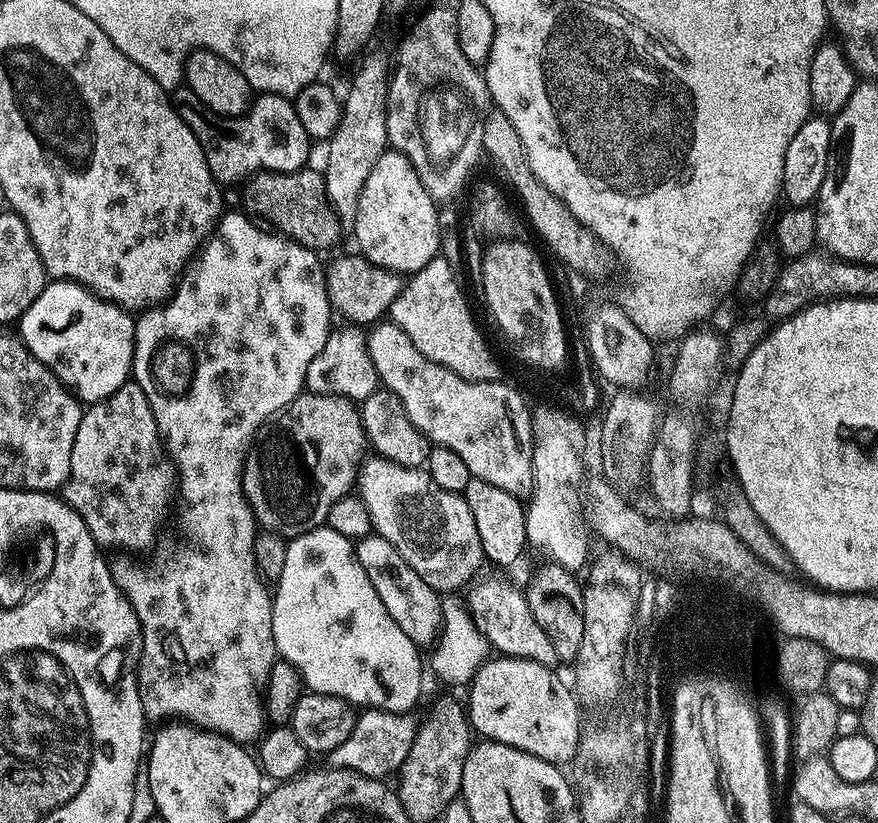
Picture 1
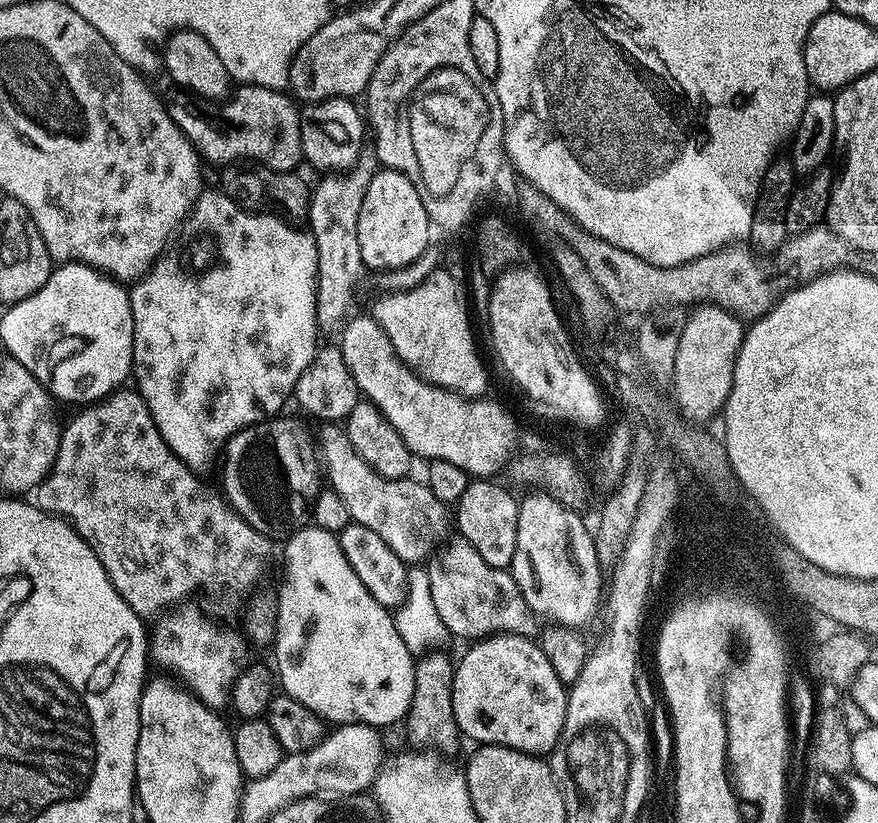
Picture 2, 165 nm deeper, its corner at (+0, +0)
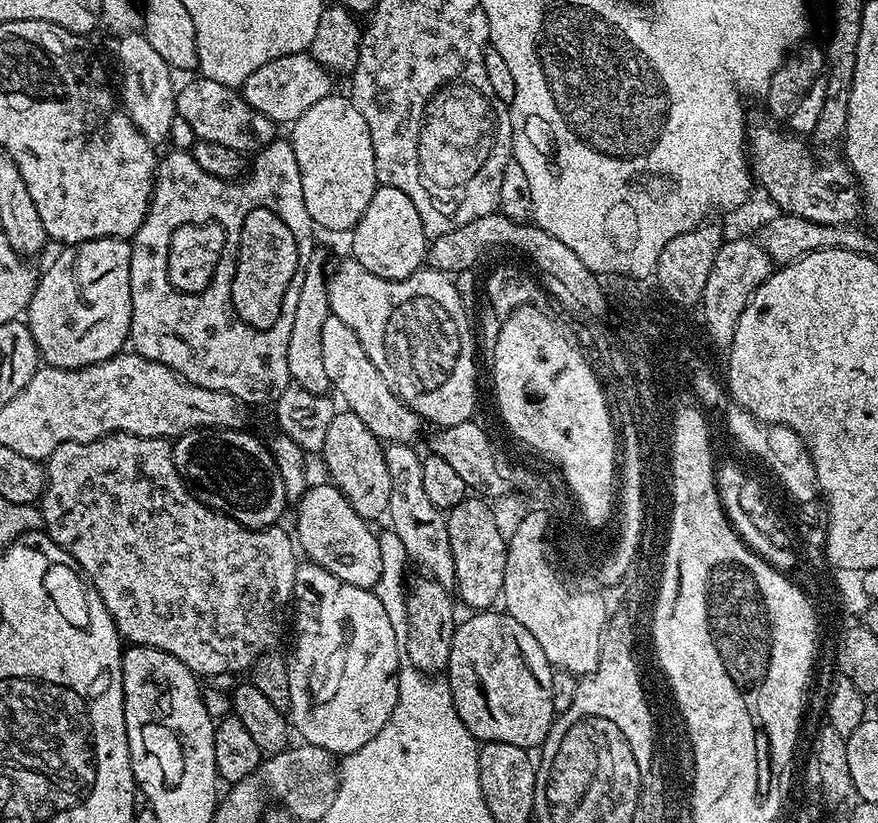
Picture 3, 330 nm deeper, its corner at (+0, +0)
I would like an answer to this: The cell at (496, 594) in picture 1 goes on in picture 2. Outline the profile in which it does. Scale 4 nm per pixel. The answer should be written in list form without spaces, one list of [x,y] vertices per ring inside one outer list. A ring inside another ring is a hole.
[[[456,534],[454,538],[445,539],[430,555],[426,562],[428,577],[430,578],[431,601],[437,607],[438,616],[442,618],[445,631],[449,635],[456,635],[469,640],[483,639],[488,635],[509,632],[515,636],[532,636],[537,633],[537,617],[526,606],[526,600],[518,590],[511,573],[507,569],[492,567],[483,561],[482,556],[474,550],[470,542],[463,536]]]

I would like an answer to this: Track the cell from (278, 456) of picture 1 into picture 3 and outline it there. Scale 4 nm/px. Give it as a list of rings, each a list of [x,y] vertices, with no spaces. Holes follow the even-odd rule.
[[[197,428],[194,432],[187,432],[186,434],[175,437],[174,443],[172,444],[172,457],[174,458],[174,466],[178,470],[178,474],[184,479],[192,495],[198,497],[208,508],[222,509],[224,515],[231,518],[231,520],[238,521],[243,528],[271,528],[279,521],[276,519],[283,514],[284,507],[286,507],[283,499],[268,500],[268,475],[273,475],[273,473],[276,472],[276,459],[273,458],[271,451],[269,451],[265,445],[263,448],[263,446],[248,433],[248,430],[237,430],[235,428]]]

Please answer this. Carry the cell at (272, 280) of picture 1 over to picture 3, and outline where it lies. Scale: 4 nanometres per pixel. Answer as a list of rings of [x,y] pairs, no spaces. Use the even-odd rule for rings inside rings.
[[[287,139],[271,140],[267,146],[255,153],[253,162],[243,178],[223,180],[214,174],[208,174],[194,162],[191,151],[168,152],[159,157],[156,175],[152,185],[152,199],[148,201],[148,213],[144,215],[142,226],[132,237],[132,253],[130,254],[130,302],[132,303],[132,330],[130,344],[139,356],[154,362],[162,362],[162,366],[170,366],[178,374],[182,374],[190,382],[210,390],[222,390],[234,394],[242,401],[256,404],[275,405],[276,400],[290,386],[288,367],[286,366],[286,346],[290,342],[290,326],[294,326],[294,309],[298,307],[300,293],[299,279],[292,279],[285,290],[281,314],[274,326],[269,329],[254,329],[246,325],[236,316],[231,302],[231,282],[235,278],[236,256],[239,254],[239,238],[243,219],[256,207],[275,209],[292,230],[299,244],[300,263],[307,266],[318,244],[312,237],[314,225],[310,218],[310,210],[306,210],[306,198],[302,198],[302,174],[298,170],[298,158],[294,158],[294,150]],[[220,220],[226,230],[222,230],[222,242],[216,248],[216,264],[214,266],[214,284],[212,286],[194,286],[190,280],[166,280],[166,264],[170,264],[170,254],[174,254],[174,236],[184,228],[196,230],[220,230]]]

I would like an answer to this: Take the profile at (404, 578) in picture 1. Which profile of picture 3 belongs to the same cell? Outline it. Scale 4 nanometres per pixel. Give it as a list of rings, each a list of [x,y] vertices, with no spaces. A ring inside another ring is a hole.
[[[313,483],[295,505],[295,543],[311,563],[322,566],[322,570],[330,570],[334,578],[342,578],[342,582],[350,582],[350,586],[375,589],[382,575],[380,537],[375,531],[372,533],[373,525],[356,513],[335,484],[323,483]]]

